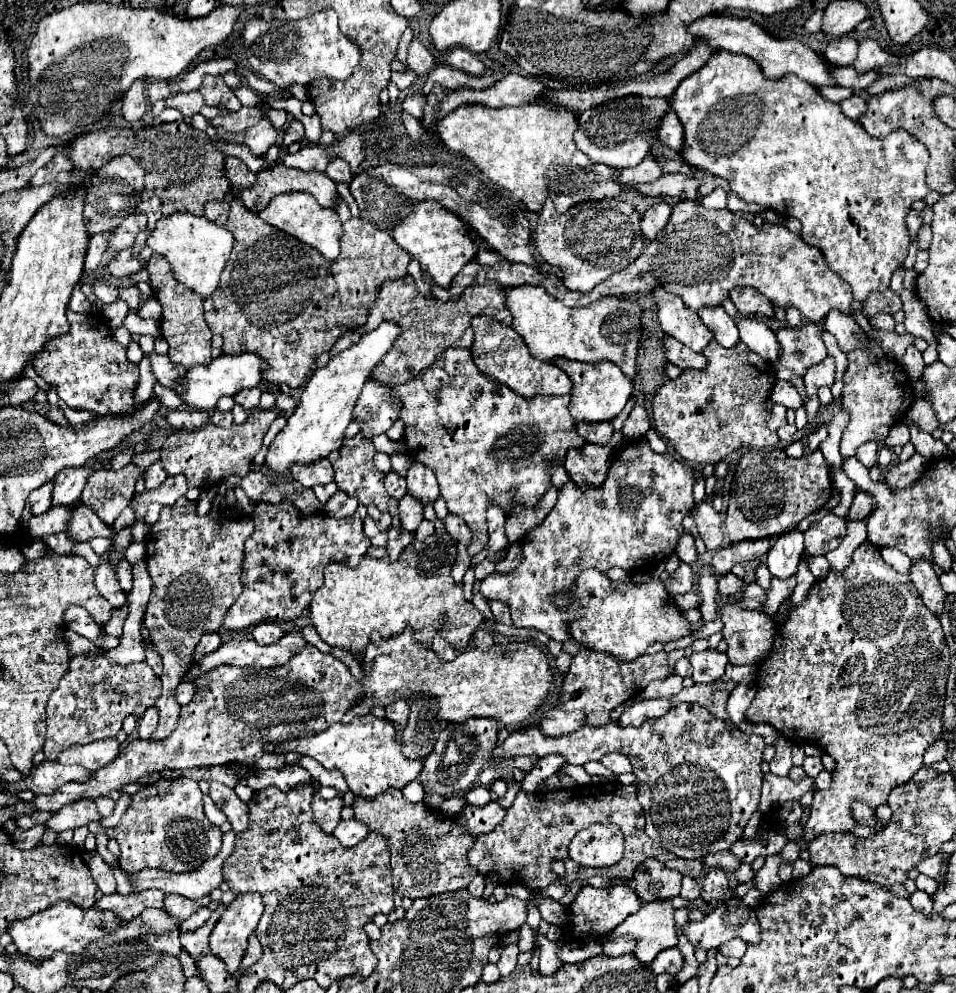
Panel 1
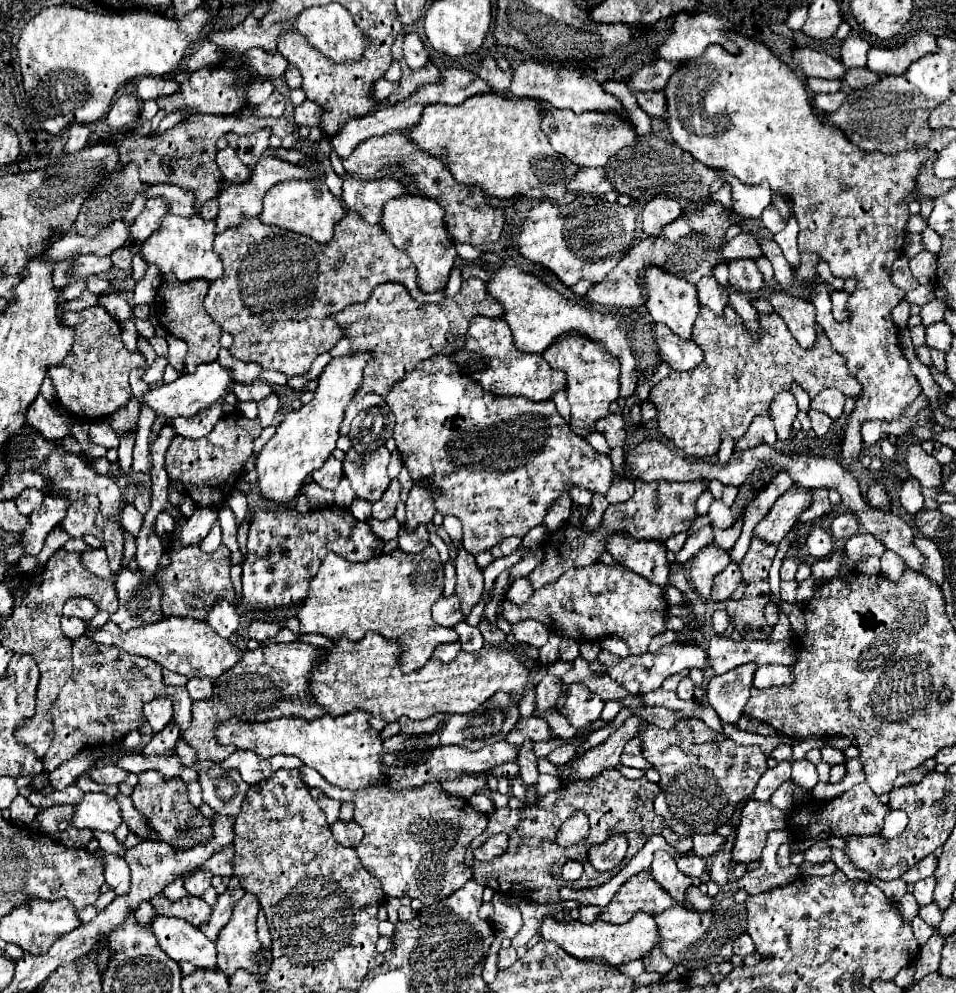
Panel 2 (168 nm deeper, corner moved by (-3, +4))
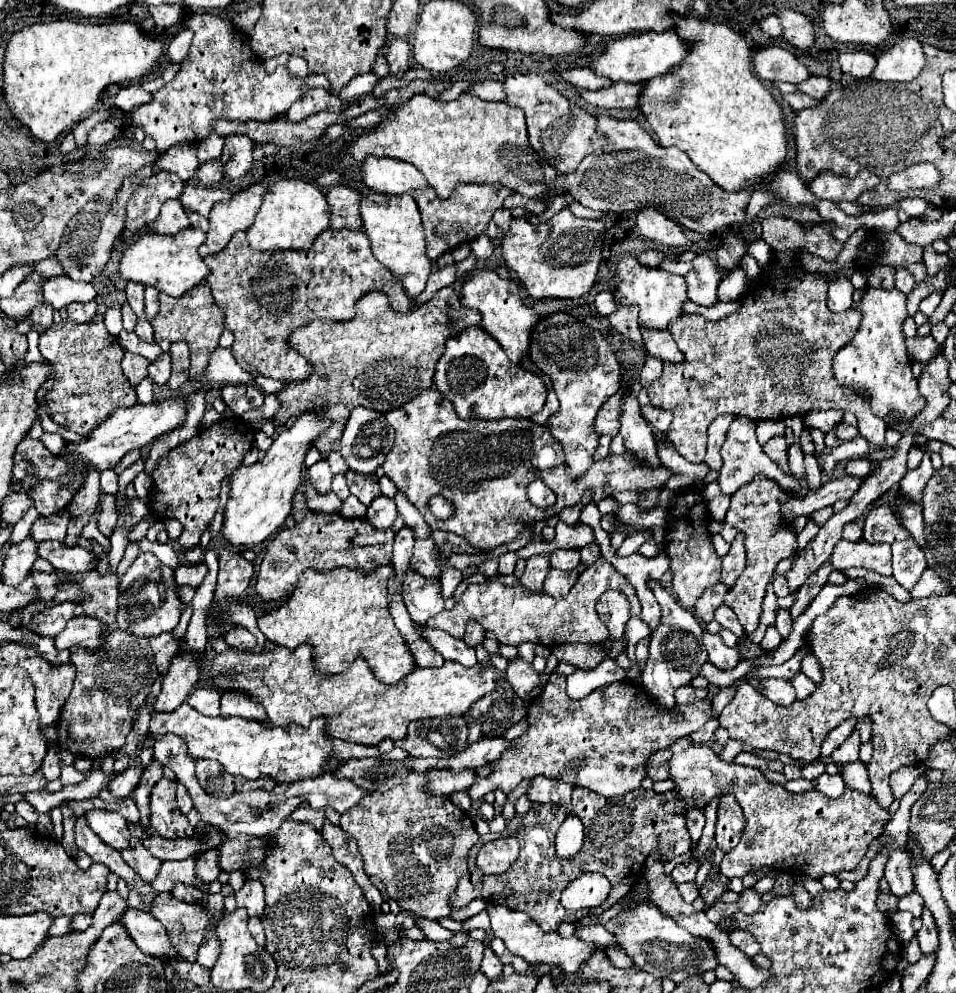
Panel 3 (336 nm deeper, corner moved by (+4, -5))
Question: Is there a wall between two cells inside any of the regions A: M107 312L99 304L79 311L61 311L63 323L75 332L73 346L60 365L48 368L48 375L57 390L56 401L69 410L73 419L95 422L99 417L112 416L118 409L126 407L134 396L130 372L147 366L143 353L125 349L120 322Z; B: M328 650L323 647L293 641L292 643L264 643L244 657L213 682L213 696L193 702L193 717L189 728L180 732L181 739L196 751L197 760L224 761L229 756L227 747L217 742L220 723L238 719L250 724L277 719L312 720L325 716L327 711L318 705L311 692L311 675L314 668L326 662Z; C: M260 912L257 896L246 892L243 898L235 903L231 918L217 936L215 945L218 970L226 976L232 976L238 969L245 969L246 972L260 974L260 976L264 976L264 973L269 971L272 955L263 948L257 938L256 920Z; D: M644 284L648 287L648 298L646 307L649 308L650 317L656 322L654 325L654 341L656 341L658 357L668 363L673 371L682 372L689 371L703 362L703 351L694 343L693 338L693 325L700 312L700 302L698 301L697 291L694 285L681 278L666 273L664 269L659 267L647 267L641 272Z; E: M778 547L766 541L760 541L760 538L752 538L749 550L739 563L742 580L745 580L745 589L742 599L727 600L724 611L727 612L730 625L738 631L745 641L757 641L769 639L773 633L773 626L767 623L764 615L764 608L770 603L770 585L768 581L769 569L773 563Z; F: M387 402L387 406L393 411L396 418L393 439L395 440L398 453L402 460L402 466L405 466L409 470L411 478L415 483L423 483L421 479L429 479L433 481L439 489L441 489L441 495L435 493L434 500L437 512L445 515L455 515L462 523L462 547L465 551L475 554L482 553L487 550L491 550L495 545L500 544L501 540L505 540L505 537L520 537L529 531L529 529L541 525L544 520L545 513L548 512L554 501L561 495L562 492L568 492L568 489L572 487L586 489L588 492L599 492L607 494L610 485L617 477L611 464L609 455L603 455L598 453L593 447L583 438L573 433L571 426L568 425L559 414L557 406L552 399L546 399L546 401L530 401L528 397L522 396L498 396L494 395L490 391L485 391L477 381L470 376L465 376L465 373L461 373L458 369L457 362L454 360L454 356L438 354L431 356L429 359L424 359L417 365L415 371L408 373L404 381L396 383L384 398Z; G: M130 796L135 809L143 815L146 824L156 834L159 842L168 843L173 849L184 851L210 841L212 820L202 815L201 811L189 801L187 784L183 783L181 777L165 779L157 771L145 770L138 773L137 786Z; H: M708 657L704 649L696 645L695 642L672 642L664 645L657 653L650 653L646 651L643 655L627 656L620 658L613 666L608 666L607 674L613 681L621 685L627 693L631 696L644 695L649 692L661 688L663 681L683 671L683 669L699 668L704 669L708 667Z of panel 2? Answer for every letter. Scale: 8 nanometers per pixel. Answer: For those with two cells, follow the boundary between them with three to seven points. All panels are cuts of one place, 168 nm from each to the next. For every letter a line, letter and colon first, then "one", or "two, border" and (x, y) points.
A: one
B: one
C: one
D: two, border (656, 323), (663, 323), (684, 340), (692, 340)
E: one
F: one
G: one
H: one

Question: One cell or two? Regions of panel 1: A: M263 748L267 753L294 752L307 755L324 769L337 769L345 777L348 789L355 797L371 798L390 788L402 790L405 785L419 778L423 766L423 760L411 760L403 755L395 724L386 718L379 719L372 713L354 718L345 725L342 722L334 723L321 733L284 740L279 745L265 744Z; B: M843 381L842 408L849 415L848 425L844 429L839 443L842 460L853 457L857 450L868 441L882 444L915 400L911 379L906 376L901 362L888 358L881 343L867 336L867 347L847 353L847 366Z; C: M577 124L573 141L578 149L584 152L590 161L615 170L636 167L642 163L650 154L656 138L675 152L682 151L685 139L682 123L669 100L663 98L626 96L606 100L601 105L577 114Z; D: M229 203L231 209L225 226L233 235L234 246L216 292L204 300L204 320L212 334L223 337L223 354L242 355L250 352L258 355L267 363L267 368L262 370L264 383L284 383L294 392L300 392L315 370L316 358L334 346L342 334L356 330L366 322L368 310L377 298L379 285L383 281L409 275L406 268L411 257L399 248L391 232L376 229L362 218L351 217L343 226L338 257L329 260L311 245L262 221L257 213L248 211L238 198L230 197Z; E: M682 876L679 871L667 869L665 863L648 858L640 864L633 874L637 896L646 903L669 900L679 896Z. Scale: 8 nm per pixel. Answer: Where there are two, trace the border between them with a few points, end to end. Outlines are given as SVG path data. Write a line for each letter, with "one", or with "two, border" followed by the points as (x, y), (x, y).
A: one
B: one
C: two, border (671, 110), (657, 122), (657, 137)
D: one
E: one

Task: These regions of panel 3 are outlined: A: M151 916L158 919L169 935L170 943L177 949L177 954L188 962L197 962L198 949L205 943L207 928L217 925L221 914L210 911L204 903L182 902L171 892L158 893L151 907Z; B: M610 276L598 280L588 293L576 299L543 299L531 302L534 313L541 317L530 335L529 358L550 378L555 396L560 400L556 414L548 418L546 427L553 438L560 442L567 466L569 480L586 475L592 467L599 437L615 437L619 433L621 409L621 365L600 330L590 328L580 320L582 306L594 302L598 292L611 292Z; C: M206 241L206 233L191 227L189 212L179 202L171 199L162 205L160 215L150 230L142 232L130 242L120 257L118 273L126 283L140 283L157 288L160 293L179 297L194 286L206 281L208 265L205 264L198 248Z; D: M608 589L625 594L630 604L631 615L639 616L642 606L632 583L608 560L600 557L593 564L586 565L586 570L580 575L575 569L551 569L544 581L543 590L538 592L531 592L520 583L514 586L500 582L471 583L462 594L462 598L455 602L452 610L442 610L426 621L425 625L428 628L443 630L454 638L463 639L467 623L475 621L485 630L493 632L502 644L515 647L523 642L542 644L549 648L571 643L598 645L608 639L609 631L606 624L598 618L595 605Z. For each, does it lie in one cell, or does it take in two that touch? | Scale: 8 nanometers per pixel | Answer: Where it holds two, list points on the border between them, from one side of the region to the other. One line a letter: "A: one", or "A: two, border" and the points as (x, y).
A: one
B: two, border (619, 394), (613, 394), (597, 412), (594, 419), (594, 429), (599, 436)
C: two, border (190, 227), (185, 227), (173, 234), (156, 233), (150, 230)
D: two, border (579, 575), (567, 594), (562, 597), (554, 597), (542, 591)

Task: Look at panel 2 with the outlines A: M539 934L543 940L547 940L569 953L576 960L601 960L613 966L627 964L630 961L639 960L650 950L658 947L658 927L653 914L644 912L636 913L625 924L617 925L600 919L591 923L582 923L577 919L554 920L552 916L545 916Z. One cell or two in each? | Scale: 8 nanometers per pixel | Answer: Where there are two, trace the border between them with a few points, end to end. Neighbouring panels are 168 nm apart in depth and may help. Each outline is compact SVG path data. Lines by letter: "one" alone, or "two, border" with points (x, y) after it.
A: one

